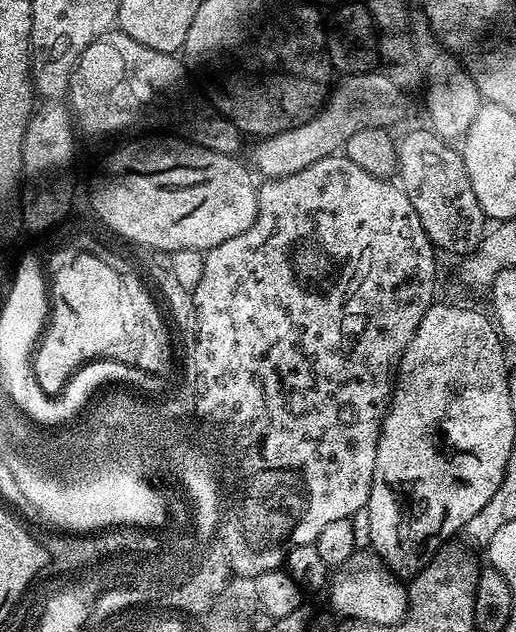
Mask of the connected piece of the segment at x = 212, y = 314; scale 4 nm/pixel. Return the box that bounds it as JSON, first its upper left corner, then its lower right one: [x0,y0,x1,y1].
[192,154,438,578]

